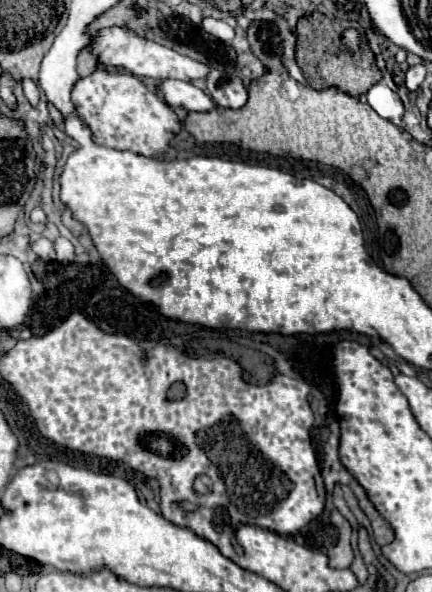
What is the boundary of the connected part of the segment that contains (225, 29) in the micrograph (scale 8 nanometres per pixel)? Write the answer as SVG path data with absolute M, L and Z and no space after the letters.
M204 17L202 19L202 29L222 41L232 41L234 39L234 29L222 21L222 19L214 19L214 17Z

